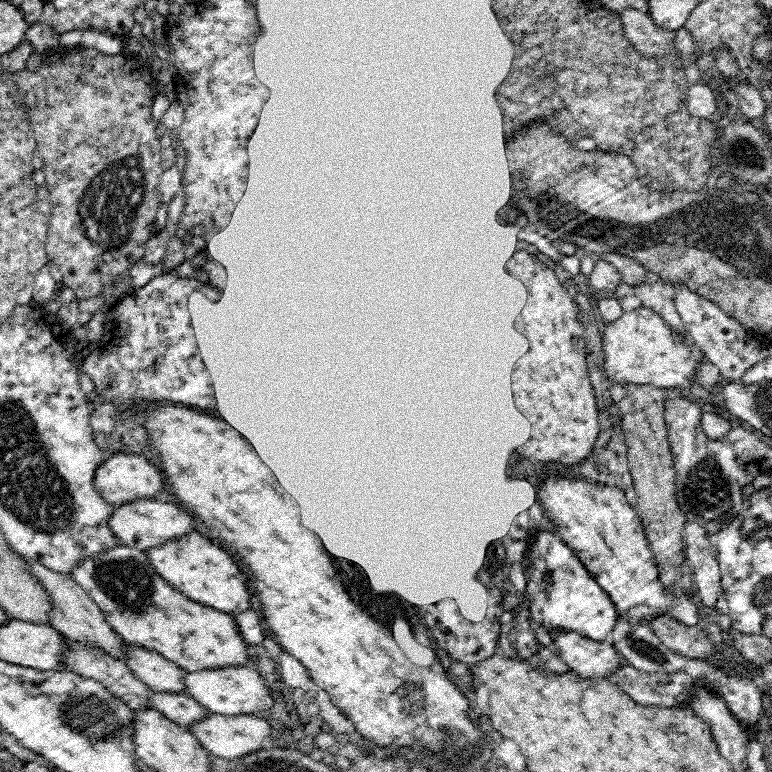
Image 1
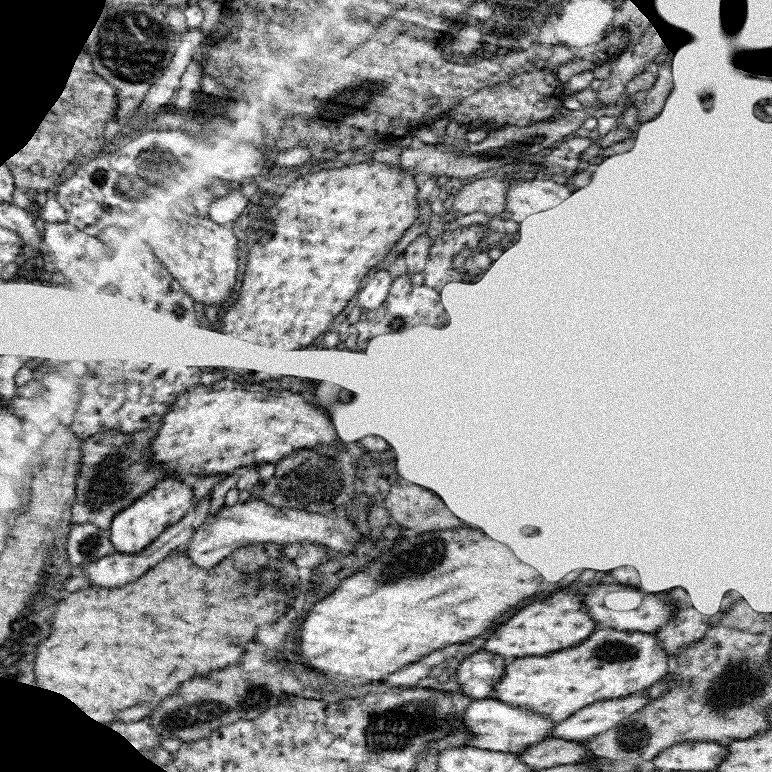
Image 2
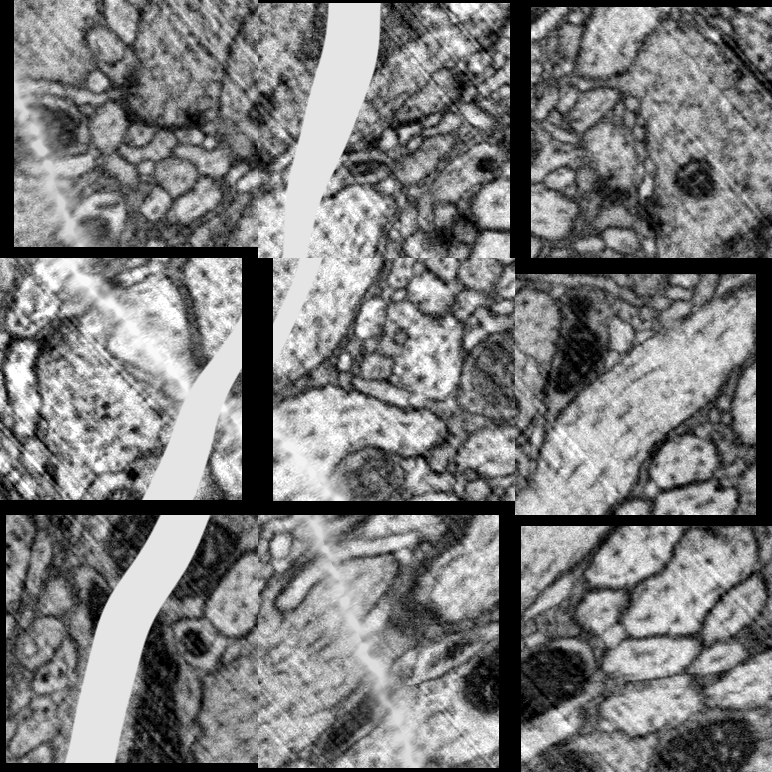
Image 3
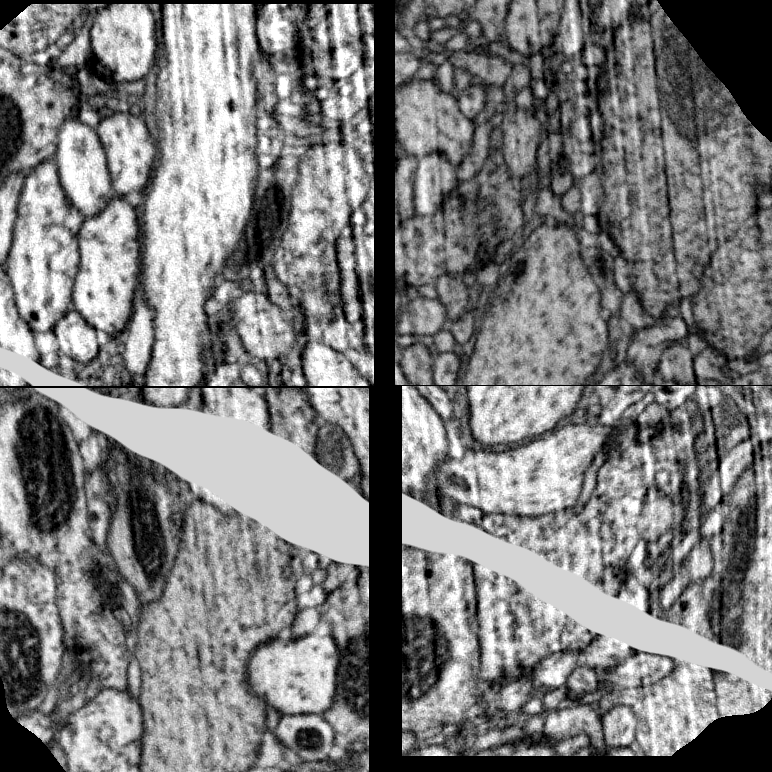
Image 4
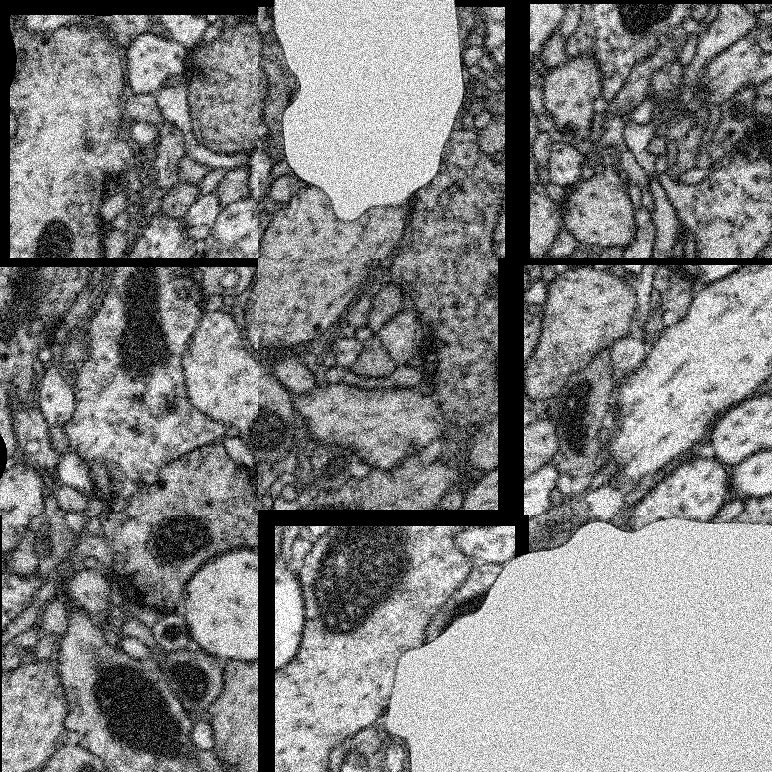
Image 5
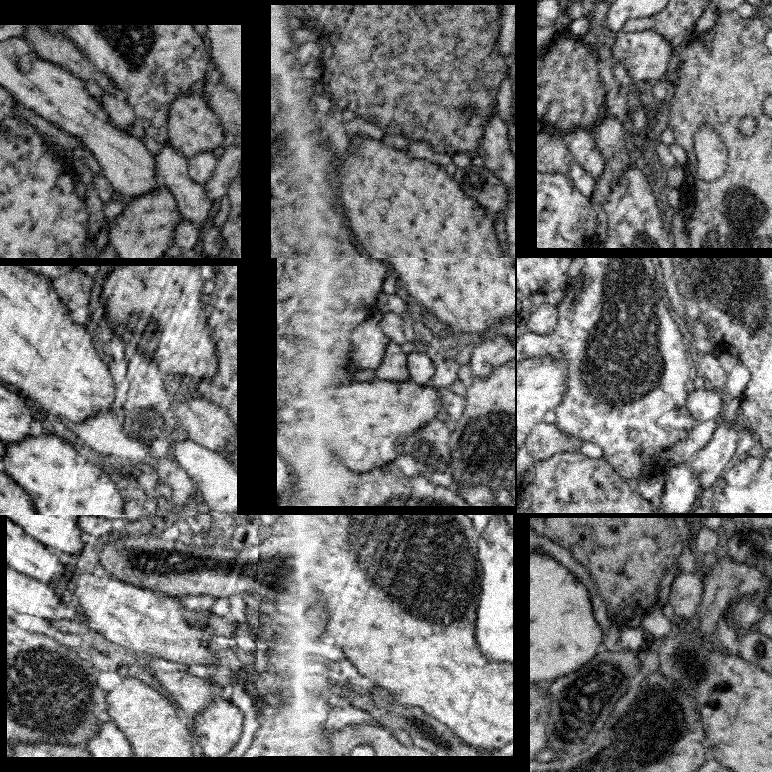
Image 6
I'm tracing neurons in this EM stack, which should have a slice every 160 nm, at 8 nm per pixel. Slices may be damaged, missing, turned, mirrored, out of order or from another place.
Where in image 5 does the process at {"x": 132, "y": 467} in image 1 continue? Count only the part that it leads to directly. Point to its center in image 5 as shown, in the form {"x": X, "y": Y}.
{"x": 757, "y": 425}

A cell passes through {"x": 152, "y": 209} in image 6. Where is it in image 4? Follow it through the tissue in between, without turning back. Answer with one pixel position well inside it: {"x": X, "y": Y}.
{"x": 425, "y": 120}

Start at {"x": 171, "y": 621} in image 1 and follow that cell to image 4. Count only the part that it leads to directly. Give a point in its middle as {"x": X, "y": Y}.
{"x": 42, "y": 257}

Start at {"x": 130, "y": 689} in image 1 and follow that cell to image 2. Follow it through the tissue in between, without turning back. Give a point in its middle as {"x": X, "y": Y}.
{"x": 728, "y": 685}

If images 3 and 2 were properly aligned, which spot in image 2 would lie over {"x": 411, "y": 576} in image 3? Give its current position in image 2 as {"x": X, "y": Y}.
{"x": 352, "y": 595}

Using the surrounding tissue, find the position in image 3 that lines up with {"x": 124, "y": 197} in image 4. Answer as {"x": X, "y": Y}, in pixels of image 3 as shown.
{"x": 670, "y": 480}

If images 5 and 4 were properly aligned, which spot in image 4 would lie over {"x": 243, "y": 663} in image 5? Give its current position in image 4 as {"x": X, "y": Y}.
{"x": 239, "y": 702}

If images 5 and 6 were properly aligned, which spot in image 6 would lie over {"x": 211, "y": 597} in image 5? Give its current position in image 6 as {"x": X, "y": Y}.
{"x": 576, "y": 612}

